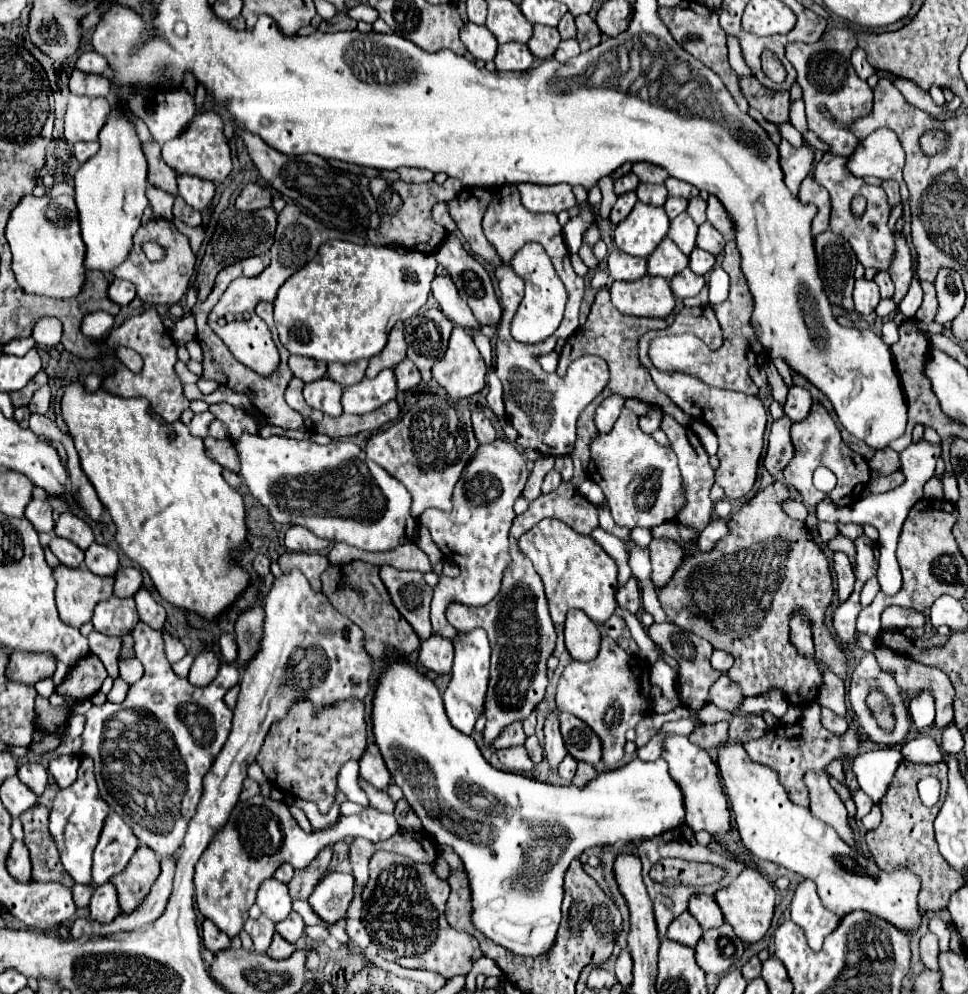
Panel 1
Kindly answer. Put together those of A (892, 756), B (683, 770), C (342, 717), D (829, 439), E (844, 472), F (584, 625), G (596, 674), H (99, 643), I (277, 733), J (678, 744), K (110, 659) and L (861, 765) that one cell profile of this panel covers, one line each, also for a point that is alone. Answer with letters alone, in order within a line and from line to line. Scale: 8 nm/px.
A L
B J
C I
D E
F
G
H K

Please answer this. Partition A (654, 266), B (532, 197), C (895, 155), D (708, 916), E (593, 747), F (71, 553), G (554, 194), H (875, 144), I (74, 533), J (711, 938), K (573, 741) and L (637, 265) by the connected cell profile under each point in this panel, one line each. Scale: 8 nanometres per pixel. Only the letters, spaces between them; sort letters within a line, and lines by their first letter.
A
B G
C H
D
E K
F
I
J
L

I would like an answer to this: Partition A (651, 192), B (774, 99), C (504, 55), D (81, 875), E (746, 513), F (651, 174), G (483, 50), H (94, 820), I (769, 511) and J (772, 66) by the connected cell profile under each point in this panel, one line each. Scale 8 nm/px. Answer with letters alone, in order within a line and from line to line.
A
B
C
D H
E I
F
G
J

